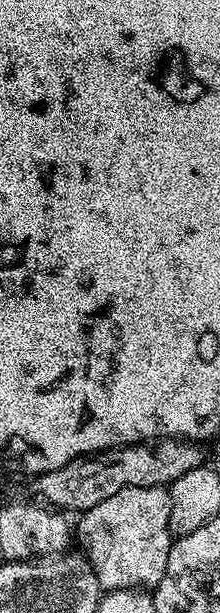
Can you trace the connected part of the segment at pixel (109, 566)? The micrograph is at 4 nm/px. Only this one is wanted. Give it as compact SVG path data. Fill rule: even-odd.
M127 487L111 499L103 499L103 503L95 503L95 507L86 509L80 514L75 525L75 533L81 536L80 548L83 555L91 563L95 575L99 579L102 590L139 589L152 591L163 579L163 571L167 571L167 555L171 551L174 538L169 532L171 519L171 499L165 487Z

